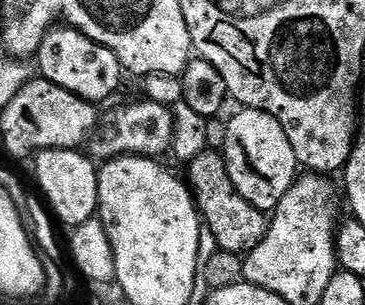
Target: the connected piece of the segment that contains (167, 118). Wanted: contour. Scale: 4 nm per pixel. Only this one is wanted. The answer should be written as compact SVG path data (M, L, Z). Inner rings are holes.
M133 102L130 106L117 106L100 115L97 129L93 131L87 143L87 153L94 160L122 158L124 154L139 154L142 158L156 159L173 145L173 112L161 102Z

